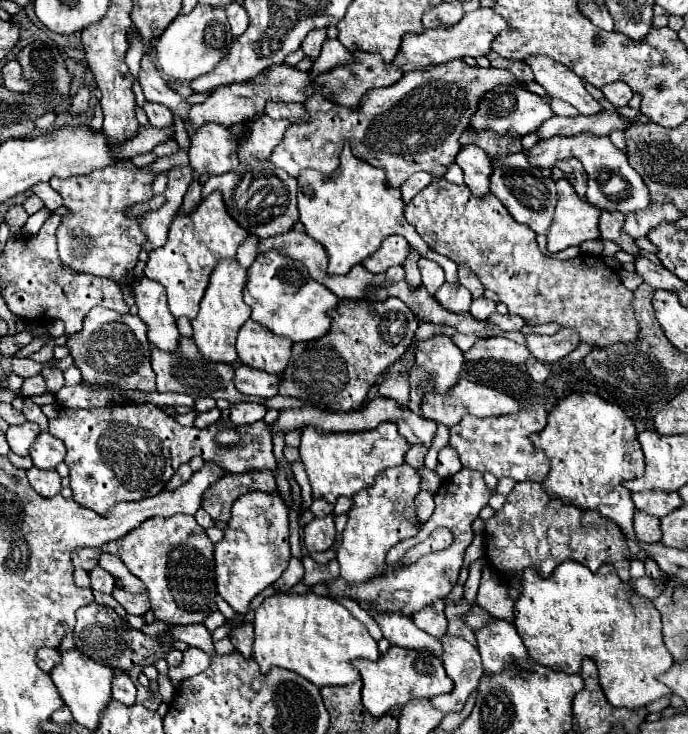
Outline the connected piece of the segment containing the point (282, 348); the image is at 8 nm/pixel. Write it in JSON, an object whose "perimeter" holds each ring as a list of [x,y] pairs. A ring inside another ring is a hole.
{"perimeter":[[[247,320],[237,336],[239,360],[269,374],[281,374],[285,370],[291,346],[293,342],[289,338],[279,338],[253,320]]]}

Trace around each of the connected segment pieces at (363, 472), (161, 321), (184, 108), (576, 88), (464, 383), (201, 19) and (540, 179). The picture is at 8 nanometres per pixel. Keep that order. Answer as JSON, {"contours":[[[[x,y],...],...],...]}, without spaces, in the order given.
{"contours":[[[[383,422],[369,432],[353,434],[319,434],[313,428],[303,428],[299,446],[301,462],[313,488],[313,498],[325,498],[327,502],[335,502],[339,496],[351,498],[359,490],[371,486],[381,472],[403,464],[407,450],[409,444],[391,422]]],[[[131,278],[129,284],[139,308],[137,314],[147,322],[149,342],[163,352],[175,352],[181,336],[173,314],[167,310],[163,286],[149,278]]],[[[149,54],[143,56],[143,60],[141,60],[139,82],[141,82],[141,88],[143,88],[147,102],[157,102],[157,104],[171,108],[175,116],[183,118],[185,128],[191,130],[191,122],[187,120],[187,115],[192,105],[187,104],[187,100],[181,94],[177,94],[173,88],[169,88],[169,84],[163,80],[163,76],[155,68],[155,64],[149,60]]],[[[527,58],[535,80],[547,90],[549,98],[559,98],[575,106],[583,116],[603,112],[603,106],[585,90],[585,84],[577,74],[567,70],[563,64],[557,64],[551,58]]],[[[461,378],[455,384],[455,390],[451,390],[451,394],[431,394],[431,398],[427,398],[427,402],[421,402],[421,412],[427,420],[435,420],[435,422],[443,422],[445,426],[455,426],[461,422],[461,418],[465,414],[477,416],[477,418],[489,418],[489,416],[503,416],[503,414],[513,414],[519,408],[525,408],[517,398],[503,394],[501,390],[495,388],[487,388],[481,384],[473,384],[465,378]]],[[[195,6],[191,14],[177,16],[165,32],[157,38],[155,44],[155,62],[163,74],[177,82],[193,82],[195,78],[209,74],[219,60],[225,56],[229,42],[233,36],[229,34],[229,22],[225,10],[211,6]]],[[[523,152],[511,154],[509,158],[501,158],[497,162],[499,166],[493,166],[493,176],[491,176],[491,194],[495,194],[503,202],[503,206],[517,222],[529,226],[535,234],[545,236],[553,222],[553,212],[557,202],[555,182],[549,176],[543,176],[541,170],[531,168]]]]}

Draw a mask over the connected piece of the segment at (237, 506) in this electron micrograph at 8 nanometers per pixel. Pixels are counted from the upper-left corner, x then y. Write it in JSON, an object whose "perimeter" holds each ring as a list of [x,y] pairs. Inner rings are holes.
{"perimeter":[[[263,492],[243,494],[231,508],[229,528],[223,542],[215,544],[215,580],[219,596],[239,614],[247,614],[251,600],[263,592],[287,568],[289,552],[289,506],[281,496]]]}

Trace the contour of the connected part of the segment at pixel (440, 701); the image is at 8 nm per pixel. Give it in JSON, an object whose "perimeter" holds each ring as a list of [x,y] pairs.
{"perimeter":[[[447,634],[447,638],[443,638],[441,642],[443,646],[447,646],[447,658],[443,658],[443,666],[447,676],[455,682],[455,688],[445,696],[431,698],[431,706],[435,710],[441,710],[443,714],[461,712],[467,696],[479,686],[479,678],[483,676],[481,656],[477,648],[463,638]]]}

